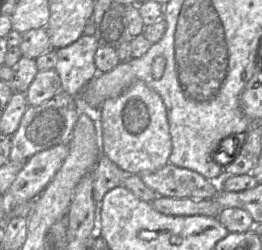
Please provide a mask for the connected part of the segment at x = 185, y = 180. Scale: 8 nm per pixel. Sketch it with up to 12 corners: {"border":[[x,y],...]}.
{"border":[[168,163],[141,176],[161,197],[214,198],[220,186]]}

